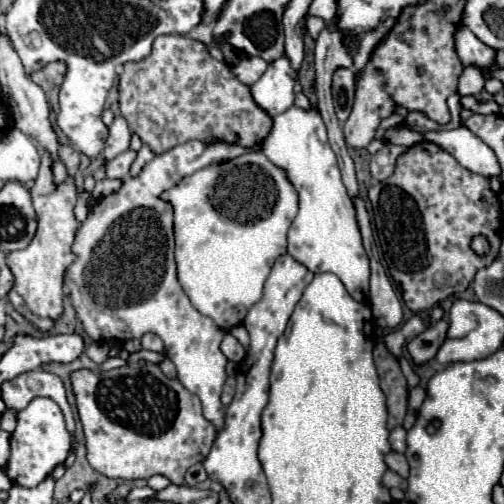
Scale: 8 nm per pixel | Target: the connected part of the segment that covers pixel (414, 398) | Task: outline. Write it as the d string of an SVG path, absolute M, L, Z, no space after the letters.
M413 387L409 391L409 409L407 409L407 417L405 417L405 423L403 423L405 429L411 429L413 427L415 415L417 415L419 407L423 405L423 399L425 399L425 389L423 387Z

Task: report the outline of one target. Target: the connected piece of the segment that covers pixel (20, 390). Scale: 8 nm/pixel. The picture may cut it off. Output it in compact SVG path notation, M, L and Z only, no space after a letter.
M37 369L37 371L21 373L15 379L3 383L3 401L15 413L23 411L23 407L27 407L31 403L31 399L35 399L39 395L51 397L61 407L61 411L65 415L66 428L71 434L74 434L76 422L71 407L65 399L63 383L57 375Z

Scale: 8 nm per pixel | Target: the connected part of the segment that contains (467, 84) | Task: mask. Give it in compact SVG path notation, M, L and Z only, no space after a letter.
M467 65L463 69L463 75L459 77L459 93L461 95L479 95L479 91L483 91L483 83L485 75L483 69Z

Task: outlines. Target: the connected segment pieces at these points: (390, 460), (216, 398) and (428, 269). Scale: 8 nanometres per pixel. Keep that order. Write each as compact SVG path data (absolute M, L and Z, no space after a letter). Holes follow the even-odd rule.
M391 451L391 453L387 453L387 455L385 455L385 463L387 463L387 467L389 467L391 471L399 473L403 479L407 479L407 477L409 477L409 465L407 465L405 455Z
M189 141L183 145L177 145L161 155L155 155L137 177L127 175L123 179L123 185L119 191L99 199L91 211L87 221L79 227L73 253L75 261L69 265L65 283L71 289L71 301L77 311L79 321L83 323L89 337L95 341L129 341L135 337L141 337L143 333L155 333L165 343L165 355L175 363L177 377L189 389L193 395L197 395L203 403L203 415L217 427L217 431L223 429L223 415L225 407L221 405L221 389L225 385L225 365L227 359L219 349L219 343L225 335L223 329L215 325L213 319L201 315L185 295L179 279L177 279L177 265L175 265L175 233L173 233L173 207L165 199L161 199L161 193L171 189L179 179L193 175L195 171L225 163L229 159L235 159L247 151L261 151L261 145L253 147L241 147L237 141L225 143L225 141Z
M421 141L409 147L397 159L393 175L369 189L369 199L373 205L373 221L389 273L397 289L401 291L405 305L415 315L421 315L425 319L425 325L431 327L429 311L433 309L433 305L453 293L465 291L475 273L495 259L503 231L501 203L489 187L489 179L463 169L453 155L429 141ZM475 235L487 237L489 251L485 255L477 255L471 249L471 239Z

